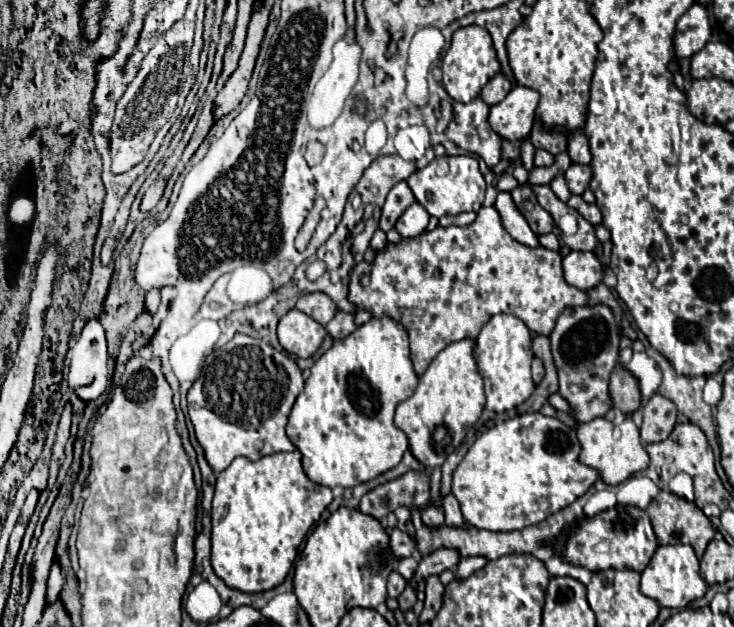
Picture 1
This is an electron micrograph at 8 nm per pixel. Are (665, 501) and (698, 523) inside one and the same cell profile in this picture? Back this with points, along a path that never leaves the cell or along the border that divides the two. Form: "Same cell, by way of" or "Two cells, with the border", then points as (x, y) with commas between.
Same cell, by way of (686, 511)

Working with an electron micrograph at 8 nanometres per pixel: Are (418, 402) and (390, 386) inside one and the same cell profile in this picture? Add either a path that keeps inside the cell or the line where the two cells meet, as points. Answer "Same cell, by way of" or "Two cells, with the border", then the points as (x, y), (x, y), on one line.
Two cells, with the border (409, 451), (408, 436), (394, 424), (394, 416), (396, 408), (410, 398), (418, 387), (419, 377)

